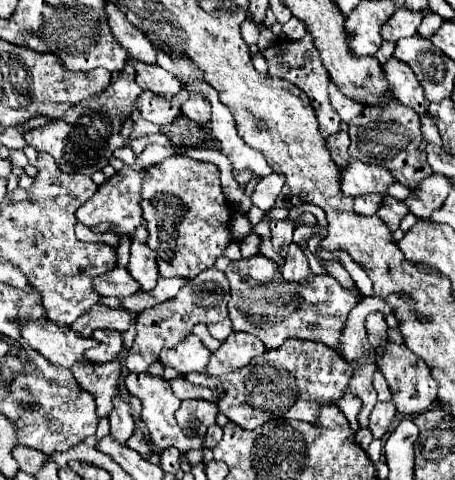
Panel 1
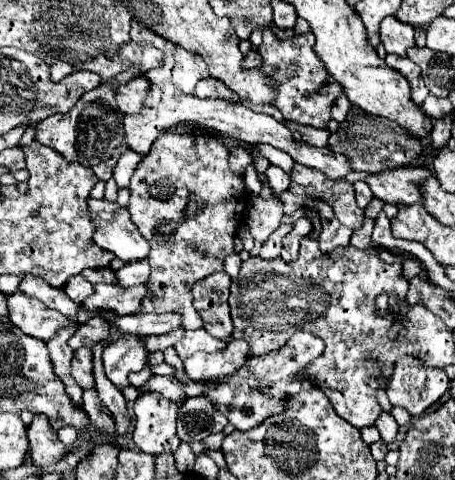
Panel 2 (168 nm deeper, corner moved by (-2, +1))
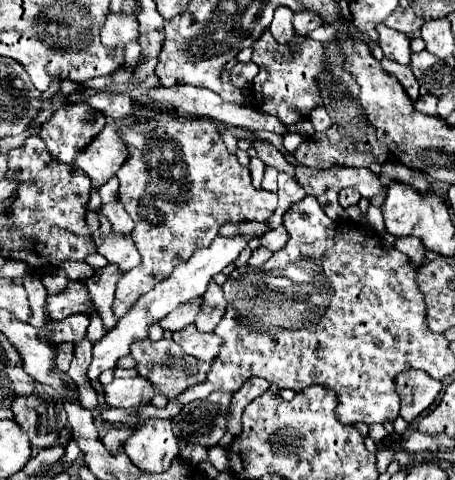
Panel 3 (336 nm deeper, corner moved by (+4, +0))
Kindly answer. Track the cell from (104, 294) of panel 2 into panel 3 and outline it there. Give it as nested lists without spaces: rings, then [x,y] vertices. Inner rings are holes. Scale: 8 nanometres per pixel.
[[[70,280],[66,290],[58,292],[58,294],[50,294],[46,298],[44,310],[48,310],[48,318],[62,320],[76,312],[82,312],[82,314],[92,312],[94,304],[90,302],[90,294],[88,294],[86,286],[80,284],[78,280]]]

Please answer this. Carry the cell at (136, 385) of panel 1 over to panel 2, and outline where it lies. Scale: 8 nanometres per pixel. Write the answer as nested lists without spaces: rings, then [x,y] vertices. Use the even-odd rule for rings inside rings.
[[[140,393],[134,403],[136,429],[132,433],[138,449],[152,455],[176,451],[180,445],[176,435],[178,409],[178,403],[160,393]]]

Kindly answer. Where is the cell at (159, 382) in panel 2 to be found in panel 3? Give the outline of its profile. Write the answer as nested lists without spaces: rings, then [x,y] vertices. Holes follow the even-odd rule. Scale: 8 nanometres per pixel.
[[[114,378],[102,388],[104,402],[110,408],[138,408],[154,398],[154,388],[146,378]]]

